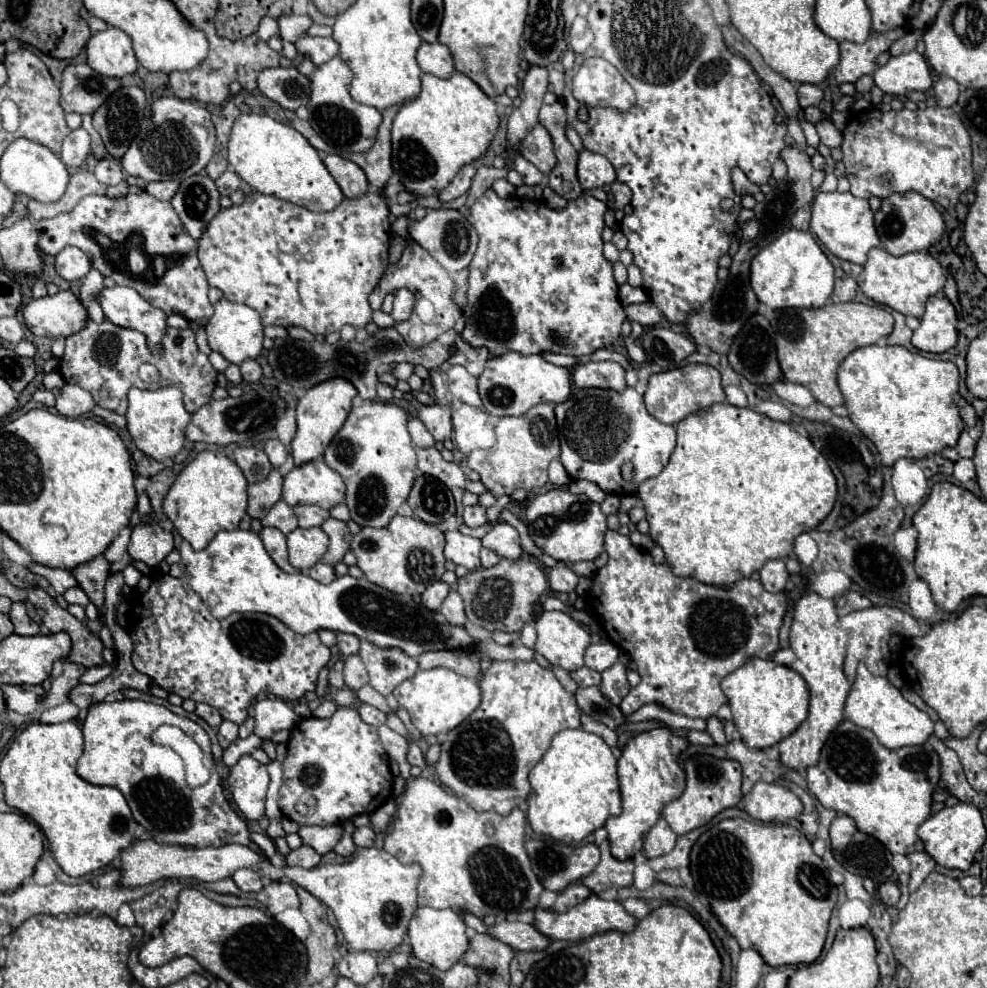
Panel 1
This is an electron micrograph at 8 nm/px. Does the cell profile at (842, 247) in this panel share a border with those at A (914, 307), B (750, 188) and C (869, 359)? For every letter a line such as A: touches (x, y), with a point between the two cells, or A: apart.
A: touches (868, 253)
B: apart
C: apart

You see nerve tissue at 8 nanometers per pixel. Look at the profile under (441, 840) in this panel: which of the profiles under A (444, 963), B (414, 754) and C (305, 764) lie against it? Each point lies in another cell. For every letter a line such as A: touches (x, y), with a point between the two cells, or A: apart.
A: touches (441, 908)
B: touches (406, 754)
C: touches (379, 737)

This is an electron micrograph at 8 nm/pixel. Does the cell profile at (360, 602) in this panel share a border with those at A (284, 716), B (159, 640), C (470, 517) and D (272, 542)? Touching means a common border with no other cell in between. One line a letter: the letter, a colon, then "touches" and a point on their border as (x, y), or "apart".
A: apart
B: touches (246, 612)
C: apart
D: touches (272, 558)

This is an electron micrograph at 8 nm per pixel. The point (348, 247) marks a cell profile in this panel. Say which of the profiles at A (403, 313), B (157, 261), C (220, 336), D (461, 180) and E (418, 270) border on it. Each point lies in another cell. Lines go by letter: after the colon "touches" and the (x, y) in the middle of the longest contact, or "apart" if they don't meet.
A: apart
B: touches (201, 266)
C: touches (248, 306)
D: apart
E: touches (373, 290)

